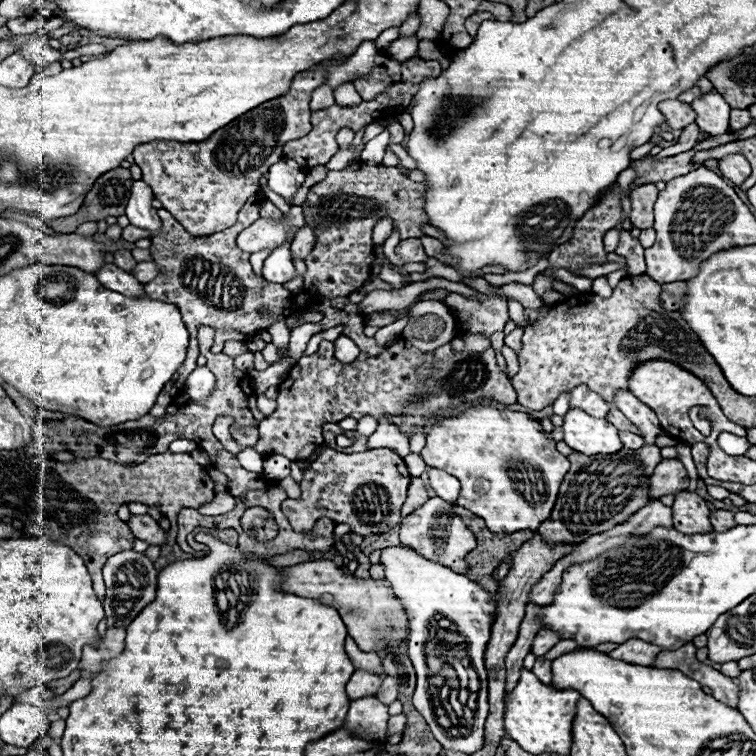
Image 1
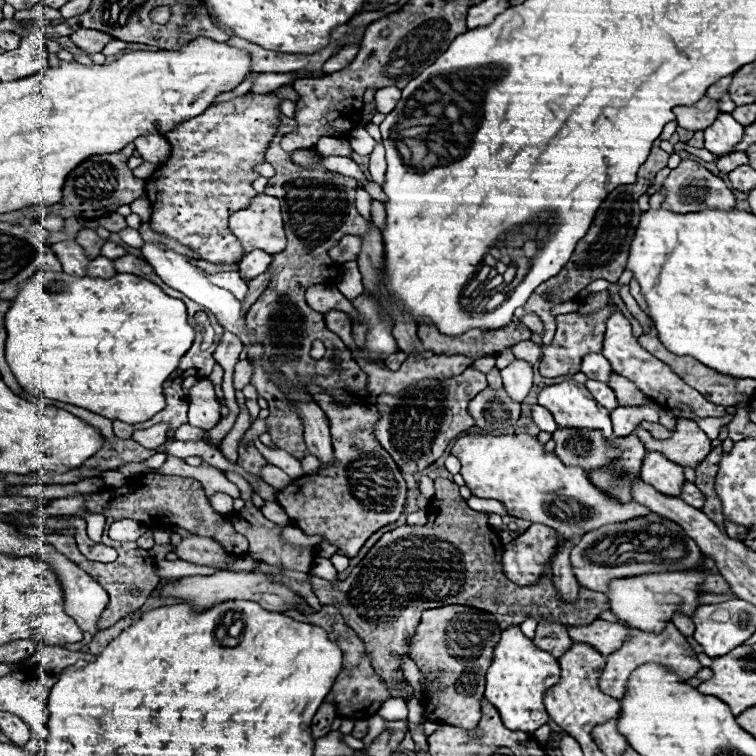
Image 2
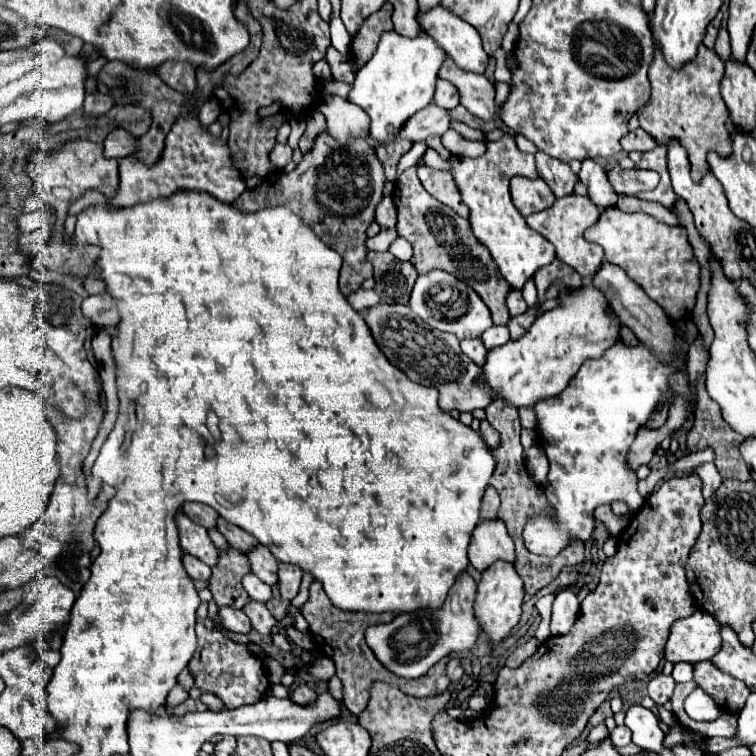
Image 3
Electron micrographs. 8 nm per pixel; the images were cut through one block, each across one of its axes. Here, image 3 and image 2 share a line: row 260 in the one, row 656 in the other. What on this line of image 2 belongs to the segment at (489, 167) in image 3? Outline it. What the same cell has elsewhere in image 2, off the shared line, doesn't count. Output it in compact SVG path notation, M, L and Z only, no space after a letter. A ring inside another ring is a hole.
M512 626L502 632L500 642L494 648L494 660L486 674L486 698L502 700L502 718L506 720L504 726L508 730L520 730L532 734L550 720L544 708L544 696L546 690L550 690L550 686L558 684L558 680L560 680L558 660L554 660L548 652L538 650L532 644L532 640L528 640L520 632L518 626ZM522 710L524 710L524 724L522 724Z

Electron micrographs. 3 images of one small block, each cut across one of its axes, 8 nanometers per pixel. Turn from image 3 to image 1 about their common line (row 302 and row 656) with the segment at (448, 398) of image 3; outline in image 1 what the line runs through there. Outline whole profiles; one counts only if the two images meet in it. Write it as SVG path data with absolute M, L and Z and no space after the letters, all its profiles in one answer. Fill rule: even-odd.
M312 560L312 562L304 562L304 564L296 564L296 566L288 566L282 568L282 588L286 592L294 592L296 596L302 598L320 598L322 594L332 594L334 598L334 606L340 612L348 636L352 636L358 644L360 650L364 652L376 652L380 658L384 658L388 654L386 646L390 644L388 638L394 629L408 629L408 619L401 601L394 594L389 582L382 580L372 580L372 578L356 578L352 574L344 574L340 570L340 566L336 566L332 560ZM376 620L384 620L380 624L386 626L386 632L376 632L378 640L372 638L372 624L376 624Z

